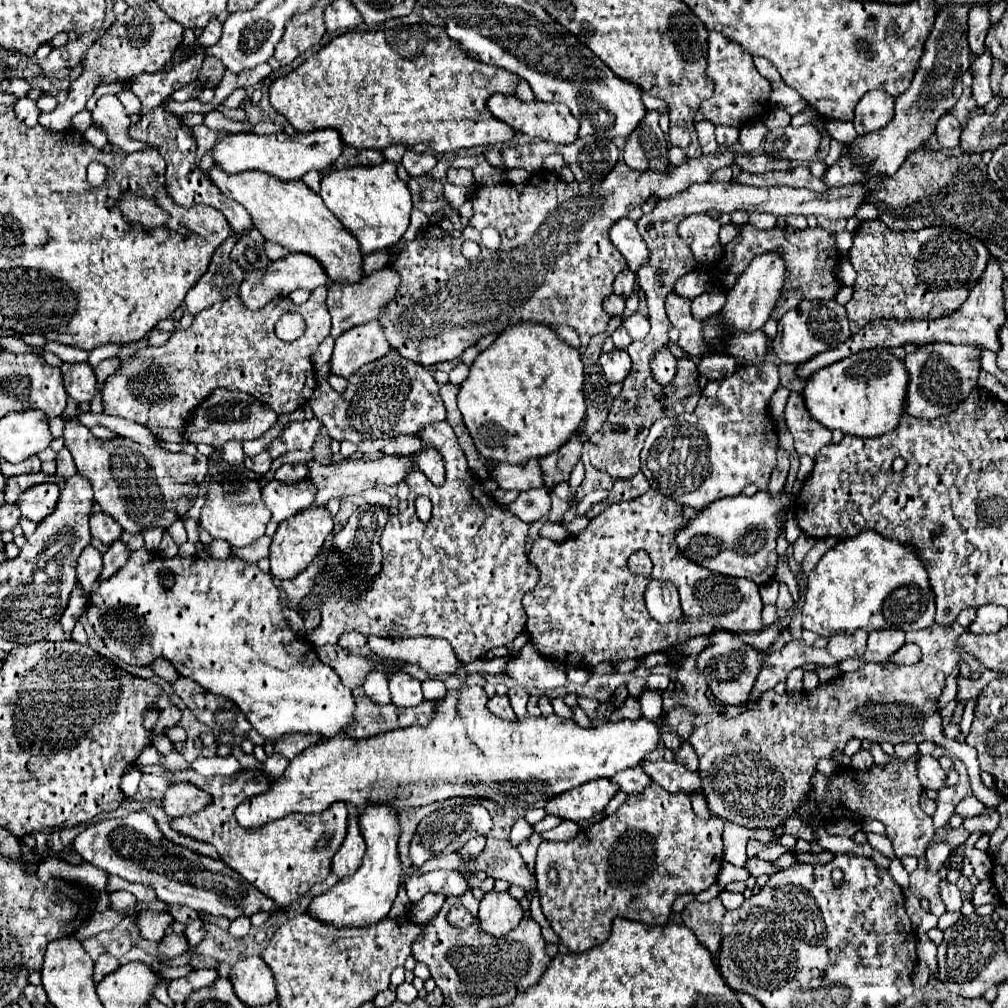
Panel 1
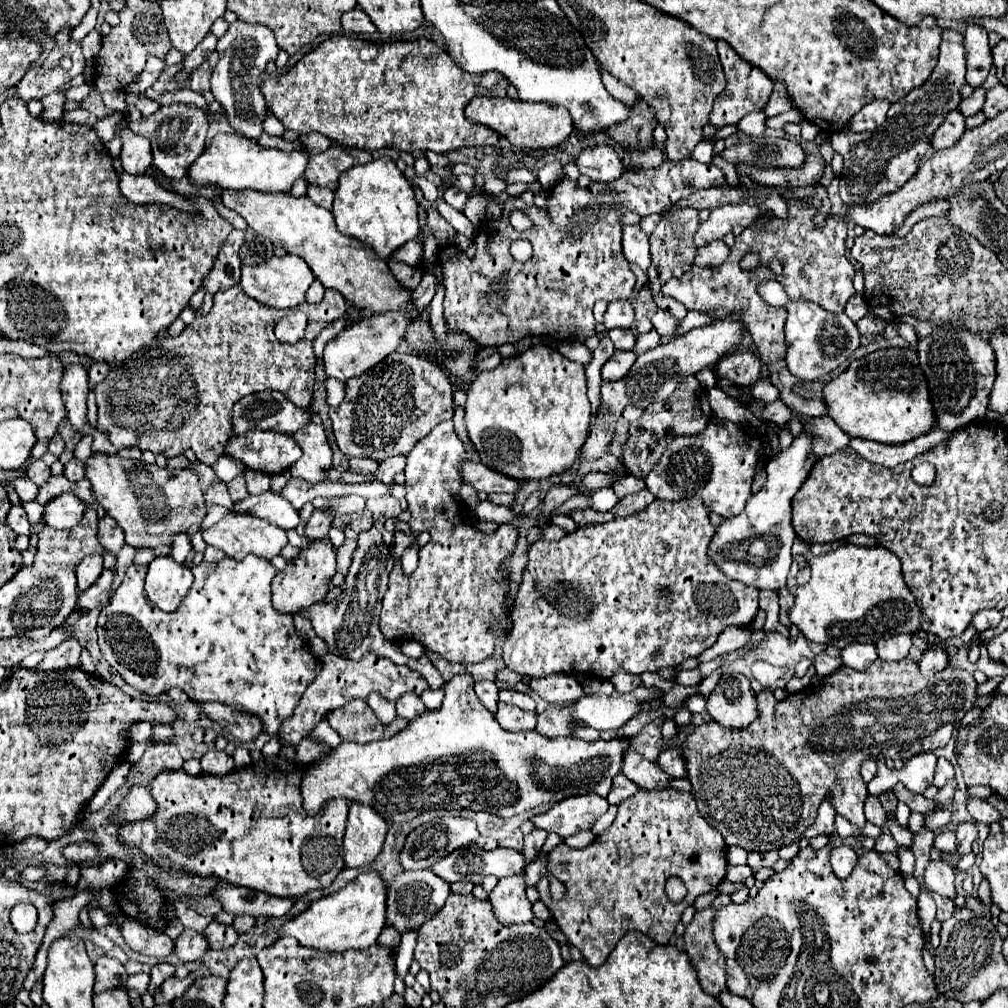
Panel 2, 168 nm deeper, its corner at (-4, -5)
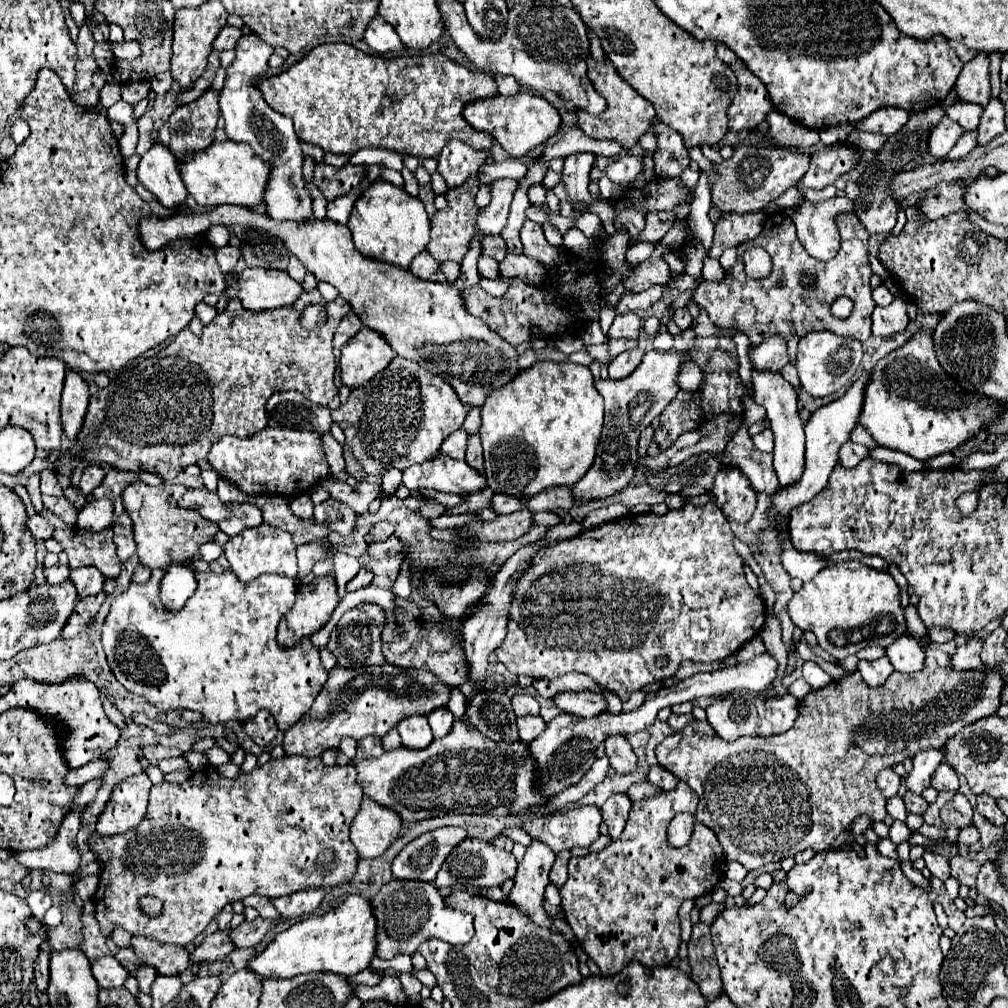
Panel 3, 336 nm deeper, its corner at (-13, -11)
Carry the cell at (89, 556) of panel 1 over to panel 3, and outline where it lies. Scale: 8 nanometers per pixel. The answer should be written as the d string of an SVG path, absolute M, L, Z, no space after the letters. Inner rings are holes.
M92 565L72 571L70 579L74 581L80 599L90 597L90 595L98 595L102 591L102 585L104 585L104 575Z

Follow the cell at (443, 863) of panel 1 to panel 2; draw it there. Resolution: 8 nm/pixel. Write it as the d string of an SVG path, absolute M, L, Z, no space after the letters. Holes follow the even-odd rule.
M469 843L437 861L431 871L447 883L469 881L477 885L487 875L495 875L497 879L501 879L513 873L521 873L523 867L525 861L515 849L497 847L493 851L485 851L477 843Z

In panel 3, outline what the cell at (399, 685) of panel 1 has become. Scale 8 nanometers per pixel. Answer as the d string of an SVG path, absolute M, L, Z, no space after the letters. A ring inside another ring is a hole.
M412 715L410 719L402 719L402 723L398 723L396 729L402 737L402 745L408 749L424 749L434 739L428 719L420 717L420 715Z

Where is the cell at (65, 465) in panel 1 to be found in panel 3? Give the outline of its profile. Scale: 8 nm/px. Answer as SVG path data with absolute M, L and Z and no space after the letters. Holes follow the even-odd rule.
M88 465L80 477L80 491L84 495L90 495L94 487L98 487L104 479L104 471L102 467L94 467L94 465Z

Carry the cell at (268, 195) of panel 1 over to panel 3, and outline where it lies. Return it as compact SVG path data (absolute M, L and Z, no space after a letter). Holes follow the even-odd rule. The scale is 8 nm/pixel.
M222 205L204 215L174 213L168 219L142 219L140 235L142 243L154 251L168 241L206 233L210 225L258 227L278 235L278 239L282 239L282 243L286 241L286 247L300 259L306 271L316 277L316 281L326 281L338 289L340 297L352 305L352 311L366 327L380 331L400 357L446 377L464 405L482 407L494 389L502 387L518 373L514 347L490 331L482 319L472 317L466 311L458 289L448 287L448 283L422 281L408 269L362 255L352 243L350 229L332 219L312 219L310 223L278 223L276 219L270 219L266 211Z

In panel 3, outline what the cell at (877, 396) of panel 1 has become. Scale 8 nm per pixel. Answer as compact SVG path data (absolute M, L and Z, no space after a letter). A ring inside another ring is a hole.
M924 329L904 347L888 353L874 365L858 423L880 447L926 461L934 455L954 451L960 443L986 427L986 423L994 421L998 413L1000 405L996 401L980 399L956 387L936 359L932 331Z

